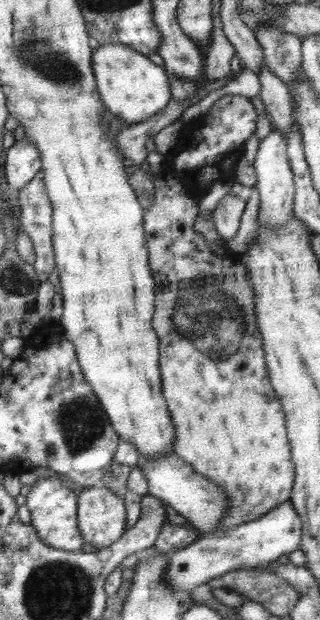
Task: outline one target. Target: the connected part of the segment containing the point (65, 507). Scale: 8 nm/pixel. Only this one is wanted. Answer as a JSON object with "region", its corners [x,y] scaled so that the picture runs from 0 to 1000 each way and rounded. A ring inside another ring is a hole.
{"region":[[[134,771],[103,782],[84,797],[84,819],[97,826],[97,848],[116,866],[150,881],[209,889],[253,887],[259,871],[244,855],[244,792],[197,784],[188,773]]]}

